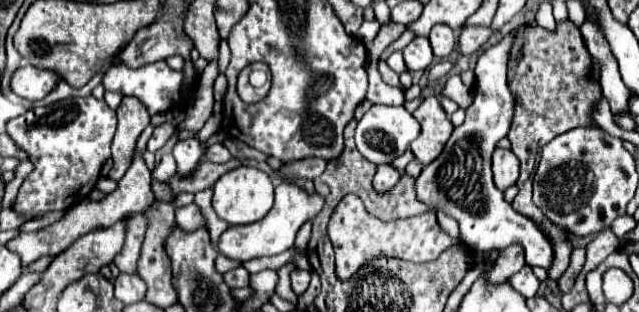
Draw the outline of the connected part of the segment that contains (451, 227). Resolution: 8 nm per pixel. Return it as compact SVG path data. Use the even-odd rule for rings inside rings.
M437 212L437 218L439 218L441 228L443 228L451 238L457 238L457 236L459 236L459 226L457 226L457 220L455 220L455 218L451 218L451 216L443 214L443 212Z

